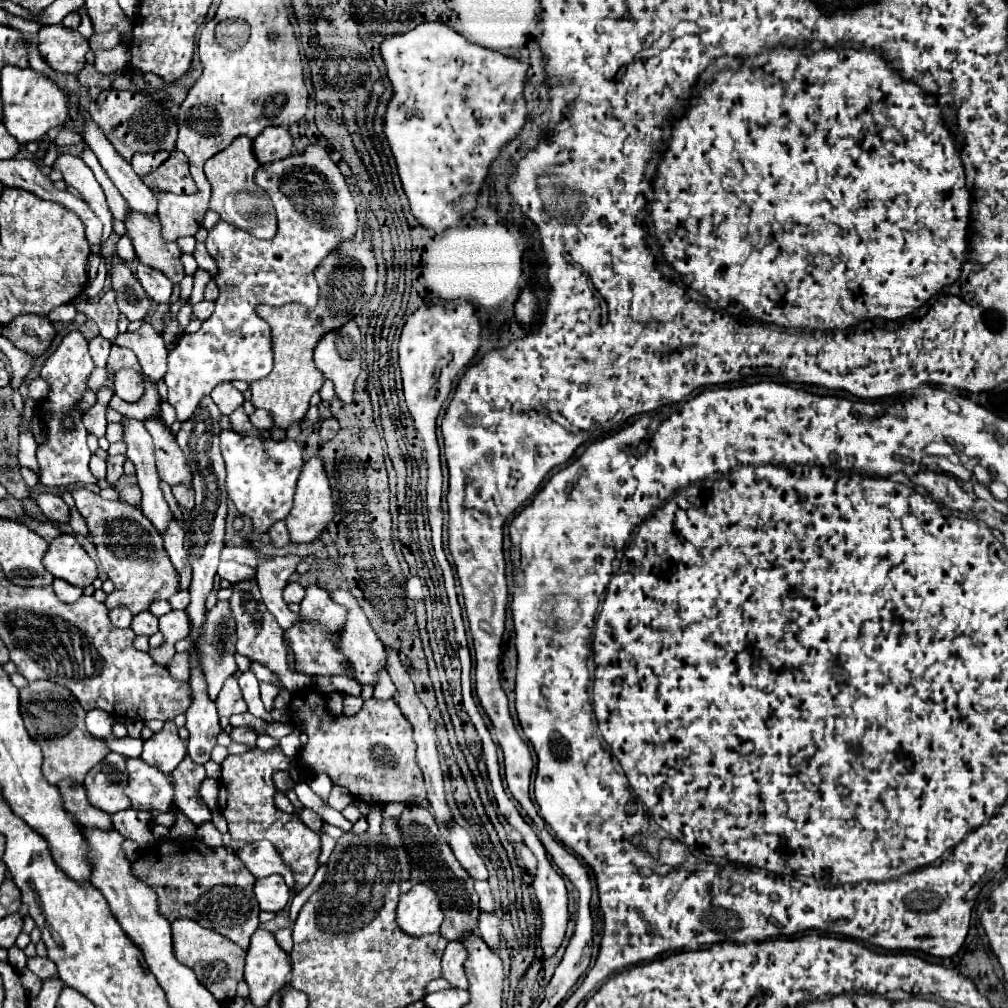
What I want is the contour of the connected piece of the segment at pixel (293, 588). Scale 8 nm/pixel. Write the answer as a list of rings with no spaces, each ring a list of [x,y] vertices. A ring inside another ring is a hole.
[[[292,582],[292,584],[288,584],[286,588],[284,588],[284,600],[288,602],[288,604],[292,604],[292,602],[302,602],[302,598],[304,598],[304,588],[298,584],[298,582]]]

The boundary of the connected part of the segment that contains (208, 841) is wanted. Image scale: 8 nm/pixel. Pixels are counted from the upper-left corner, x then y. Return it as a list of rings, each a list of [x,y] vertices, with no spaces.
[[[208,822],[208,826],[198,826],[196,830],[198,840],[202,840],[206,846],[222,846],[222,834]]]

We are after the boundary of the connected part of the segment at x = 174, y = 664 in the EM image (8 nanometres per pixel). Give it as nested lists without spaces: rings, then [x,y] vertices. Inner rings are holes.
[[[176,652],[174,658],[170,660],[168,670],[176,680],[188,680],[190,678],[190,662],[188,660],[190,660],[188,652]]]

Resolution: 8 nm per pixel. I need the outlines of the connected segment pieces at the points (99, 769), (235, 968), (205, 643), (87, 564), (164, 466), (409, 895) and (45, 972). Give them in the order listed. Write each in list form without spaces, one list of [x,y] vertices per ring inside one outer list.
[[[110,752],[102,762],[98,762],[84,780],[90,802],[108,814],[130,808],[128,798],[124,798],[126,784],[126,756],[116,752]]]
[[[186,918],[172,922],[172,938],[174,938],[176,958],[196,972],[200,984],[206,986],[214,994],[216,1000],[230,1002],[236,996],[236,986],[238,986],[240,978],[244,976],[246,952],[242,952],[240,946],[236,946],[232,940],[224,938],[222,934],[202,928],[200,924],[186,920]]]
[[[218,600],[212,610],[206,610],[206,620],[204,620],[198,650],[196,650],[198,652],[198,666],[206,678],[210,700],[218,698],[218,692],[224,686],[226,678],[230,678],[238,670],[238,666],[234,662],[234,654],[236,654],[234,644],[236,644],[236,622],[234,622],[232,612],[230,612],[230,602]]]
[[[60,534],[50,542],[48,552],[44,554],[44,568],[54,578],[66,580],[78,588],[84,588],[98,578],[94,560],[72,534]]]
[[[148,420],[146,428],[154,438],[154,454],[156,454],[156,466],[160,478],[170,486],[190,484],[192,480],[190,466],[184,464],[184,454],[180,454],[180,448],[172,438],[170,428],[160,426],[160,422],[156,420]]]
[[[416,884],[400,896],[396,920],[406,934],[436,934],[442,924],[442,908],[436,892],[426,884]]]
[[[32,958],[28,960],[28,968],[40,978],[40,980],[48,980],[48,978],[58,978],[58,972],[56,972],[56,964],[50,960],[50,958]]]

